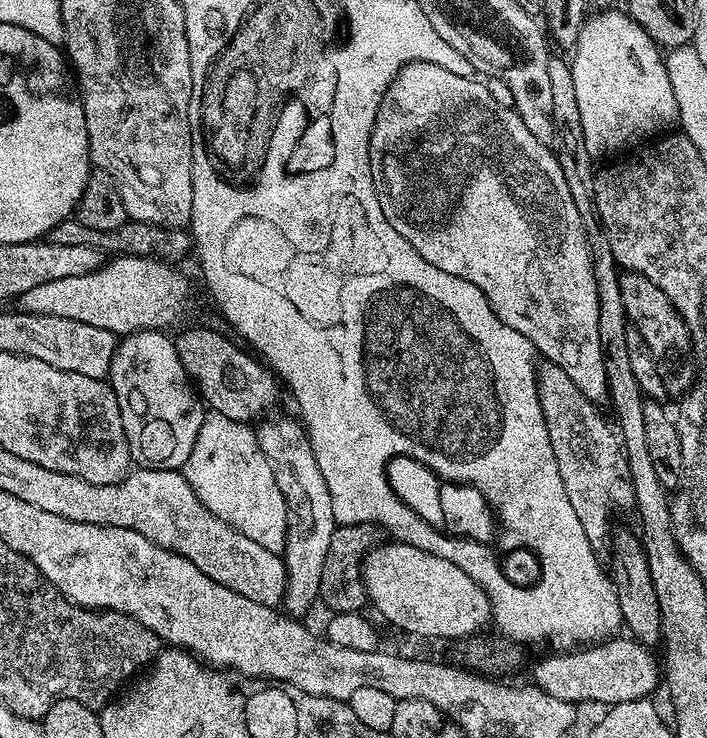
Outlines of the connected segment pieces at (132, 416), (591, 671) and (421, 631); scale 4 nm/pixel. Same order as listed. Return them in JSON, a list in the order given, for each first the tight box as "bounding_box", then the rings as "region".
[{"bounding_box":[110,330,206,470],"region":[[[161,330],[132,332],[129,336],[123,337],[116,345],[110,373],[110,383],[118,398],[122,430],[126,434],[133,465],[154,470],[183,469],[186,458],[190,456],[190,450],[194,448],[194,438],[198,438],[198,430],[206,415],[205,405],[182,366],[182,358],[178,358],[176,341],[168,335],[167,331]]]},{"bounding_box":[531,638,662,706],"region":[[[613,638],[602,644],[560,650],[548,655],[552,656],[533,666],[531,683],[554,698],[562,698],[577,706],[583,706],[587,700],[603,706],[643,700],[653,695],[651,692],[655,690],[656,683],[659,685],[662,680],[662,668],[657,657],[655,660],[645,644],[631,638]]]},{"bounding_box":[364,542,492,640],"region":[[[381,542],[364,557],[364,585],[371,607],[376,607],[390,623],[412,636],[437,636],[440,640],[456,640],[459,636],[472,636],[479,628],[489,627],[492,620],[492,604],[488,595],[466,574],[458,570],[454,562],[438,558],[438,554],[426,554],[418,546],[399,542]]]}]

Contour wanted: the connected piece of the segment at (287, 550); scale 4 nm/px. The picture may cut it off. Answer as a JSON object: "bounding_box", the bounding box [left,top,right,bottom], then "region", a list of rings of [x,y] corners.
{"bounding_box":[255,419,337,618],"region":[[[299,419],[268,420],[255,425],[256,444],[262,450],[272,471],[274,482],[288,505],[288,533],[282,559],[288,585],[284,587],[282,608],[289,617],[304,618],[320,594],[322,566],[326,562],[326,550],[330,546],[330,534],[334,534],[337,522],[334,518],[332,495],[322,478],[322,470],[316,461],[312,441]]]}

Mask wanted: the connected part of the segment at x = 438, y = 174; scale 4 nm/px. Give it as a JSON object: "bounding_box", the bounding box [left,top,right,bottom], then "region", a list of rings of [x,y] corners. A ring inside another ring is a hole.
{"bounding_box":[368,60,607,401],"region":[[[415,60],[400,67],[382,98],[370,134],[368,157],[372,185],[378,194],[382,214],[386,214],[390,226],[394,226],[394,230],[398,230],[398,234],[402,234],[402,238],[406,238],[406,242],[410,242],[410,246],[414,246],[414,250],[418,250],[418,254],[430,262],[430,266],[438,266],[438,270],[446,270],[446,274],[454,274],[454,278],[466,278],[466,282],[474,282],[474,286],[486,294],[486,302],[490,302],[494,314],[498,314],[498,318],[502,318],[510,330],[518,330],[518,334],[526,337],[545,361],[562,366],[570,382],[574,382],[574,386],[578,386],[578,390],[582,390],[588,400],[607,401],[604,344],[598,338],[598,286],[594,282],[594,266],[582,217],[574,206],[574,198],[570,198],[570,186],[566,186],[566,178],[562,178],[562,166],[558,166],[555,151],[549,145],[538,142],[538,138],[526,130],[515,108],[498,106],[498,102],[490,98],[487,83],[479,84],[472,76],[453,74],[442,66],[434,66],[434,62]]]}

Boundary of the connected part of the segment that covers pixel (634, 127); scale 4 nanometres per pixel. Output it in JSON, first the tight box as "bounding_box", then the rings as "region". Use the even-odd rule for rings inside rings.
{"bounding_box":[570,10,680,158],"region":[[[600,10],[592,14],[596,16],[589,15],[580,28],[576,47],[570,52],[574,98],[578,102],[578,114],[582,114],[582,134],[586,150],[593,158],[615,157],[647,141],[649,137],[656,138],[661,133],[671,133],[680,123],[678,98],[674,98],[674,86],[670,86],[670,74],[666,74],[661,49],[642,30],[642,26],[632,20],[627,11],[616,11]]]}

